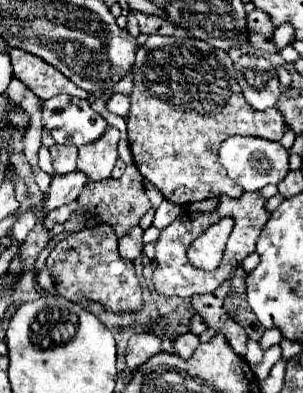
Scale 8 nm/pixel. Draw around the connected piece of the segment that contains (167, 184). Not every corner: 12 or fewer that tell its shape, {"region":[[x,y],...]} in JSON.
{"region":[[150,36],[126,124],[134,164],[180,206],[244,190],[218,148],[282,140],[224,50]]}

